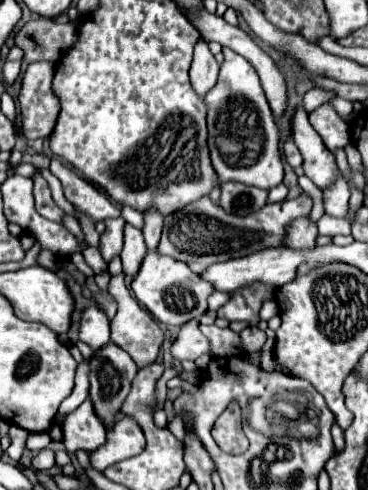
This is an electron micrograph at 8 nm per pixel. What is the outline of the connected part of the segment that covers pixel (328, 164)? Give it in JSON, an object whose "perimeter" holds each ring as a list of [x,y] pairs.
{"perimeter":[[[297,108],[293,116],[293,142],[303,154],[305,176],[311,178],[313,184],[321,190],[333,186],[335,178],[341,176],[335,156],[327,150],[327,146],[323,146],[323,140],[319,138],[319,134],[315,134],[303,108]]]}

